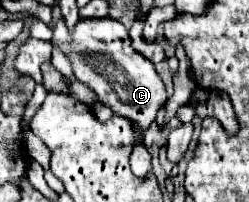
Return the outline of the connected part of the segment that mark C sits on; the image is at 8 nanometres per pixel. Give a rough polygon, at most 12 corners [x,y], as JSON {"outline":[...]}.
{"outline":[[106,17],[60,19],[50,43],[138,139],[168,101],[154,65]]}

